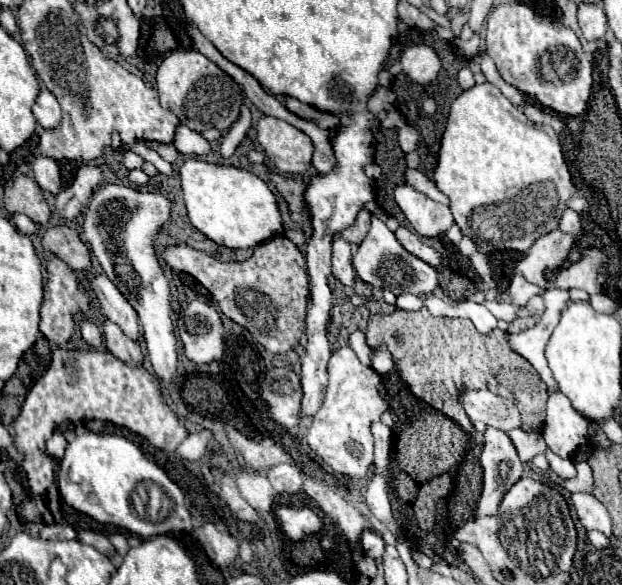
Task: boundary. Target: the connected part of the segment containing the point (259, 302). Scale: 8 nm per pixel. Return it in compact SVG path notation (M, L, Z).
M286 236L262 242L246 262L220 262L184 244L166 246L162 258L174 272L194 276L216 298L222 314L248 328L268 352L288 352L298 344L304 332L310 278L306 258Z

